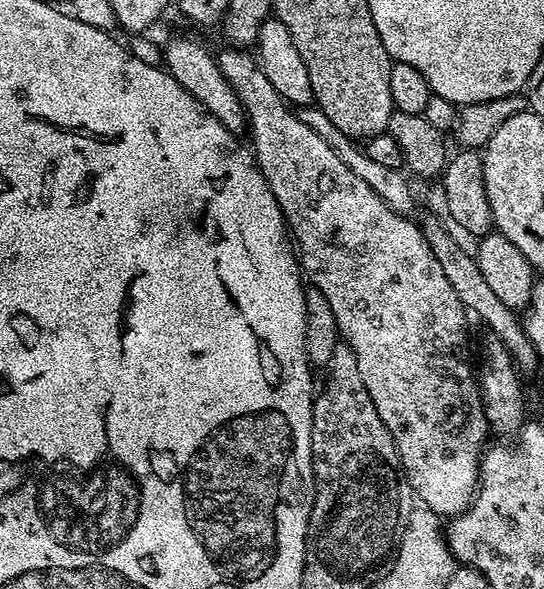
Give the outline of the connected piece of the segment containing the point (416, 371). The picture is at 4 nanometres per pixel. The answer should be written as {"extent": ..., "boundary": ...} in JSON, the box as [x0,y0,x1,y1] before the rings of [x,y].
{"extent":[220,60,490,516],"boundary":[[[224,60],[220,62],[220,71],[222,76],[226,76],[230,88],[234,88],[234,92],[242,104],[247,133],[252,133],[250,146],[254,151],[256,164],[260,167],[264,179],[268,181],[270,192],[274,192],[274,200],[278,200],[280,211],[284,213],[286,230],[290,235],[300,269],[315,290],[322,292],[322,296],[326,296],[330,308],[334,311],[334,320],[340,329],[340,337],[354,352],[354,356],[358,360],[358,373],[362,375],[362,384],[366,384],[366,392],[370,392],[370,400],[374,400],[374,408],[378,408],[378,416],[382,416],[382,424],[386,424],[386,428],[394,440],[396,451],[400,457],[400,467],[404,470],[409,484],[412,485],[413,495],[419,501],[421,498],[424,501],[421,503],[427,509],[433,510],[434,513],[441,516],[455,516],[464,513],[472,505],[472,499],[476,497],[480,485],[480,459],[483,458],[486,443],[489,441],[487,438],[488,434],[490,435],[490,427],[488,417],[484,415],[484,403],[480,400],[480,388],[477,375],[474,373],[474,366],[468,363],[468,354],[464,351],[464,345],[468,342],[469,315],[464,309],[462,300],[458,300],[457,294],[454,293],[454,288],[450,288],[450,283],[446,281],[446,276],[442,273],[442,268],[438,264],[434,252],[430,252],[430,244],[426,244],[423,229],[417,223],[415,226],[411,217],[391,210],[382,200],[382,196],[378,196],[378,192],[374,192],[374,189],[370,188],[361,177],[356,176],[354,172],[346,168],[345,164],[342,164],[341,160],[338,160],[333,149],[314,132],[314,129],[300,122],[297,111],[285,102],[284,97],[274,88],[274,84],[270,84],[270,80],[266,80],[264,69],[260,66],[259,61],[226,62]]]}

